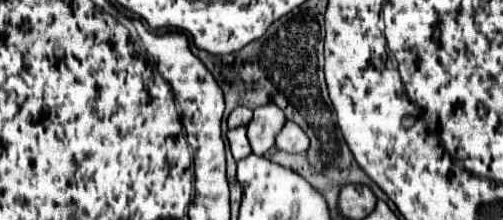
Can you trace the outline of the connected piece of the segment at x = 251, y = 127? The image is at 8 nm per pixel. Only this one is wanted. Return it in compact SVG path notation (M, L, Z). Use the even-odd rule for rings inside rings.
M275 104L255 108L253 118L247 124L247 138L253 154L263 156L269 148L273 148L275 136L283 128L283 124L285 124L285 116L281 108L277 108Z

